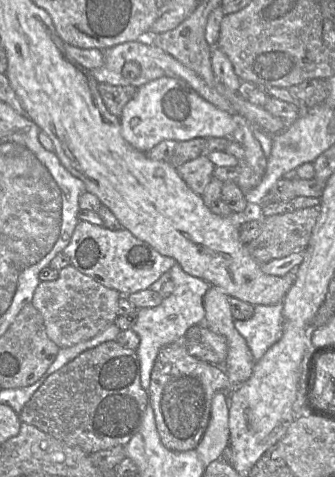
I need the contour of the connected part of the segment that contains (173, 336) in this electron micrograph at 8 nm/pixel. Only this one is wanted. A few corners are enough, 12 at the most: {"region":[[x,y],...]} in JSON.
{"region":[[178,263],[173,292],[156,307],[137,309],[131,328],[141,386],[150,388],[160,349],[204,324],[210,284]]}

